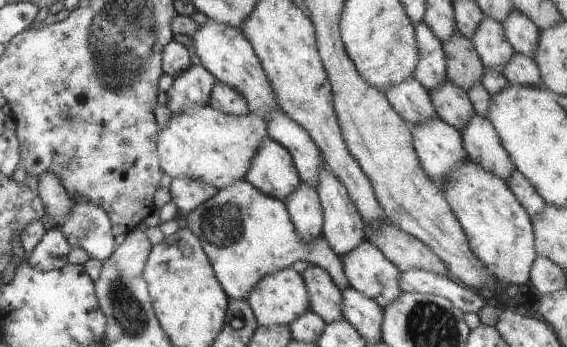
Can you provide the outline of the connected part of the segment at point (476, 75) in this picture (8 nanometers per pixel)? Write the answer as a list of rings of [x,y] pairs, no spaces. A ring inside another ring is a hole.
[[[457,30],[442,46],[446,56],[446,76],[454,86],[470,90],[482,80],[485,66],[471,39]]]

